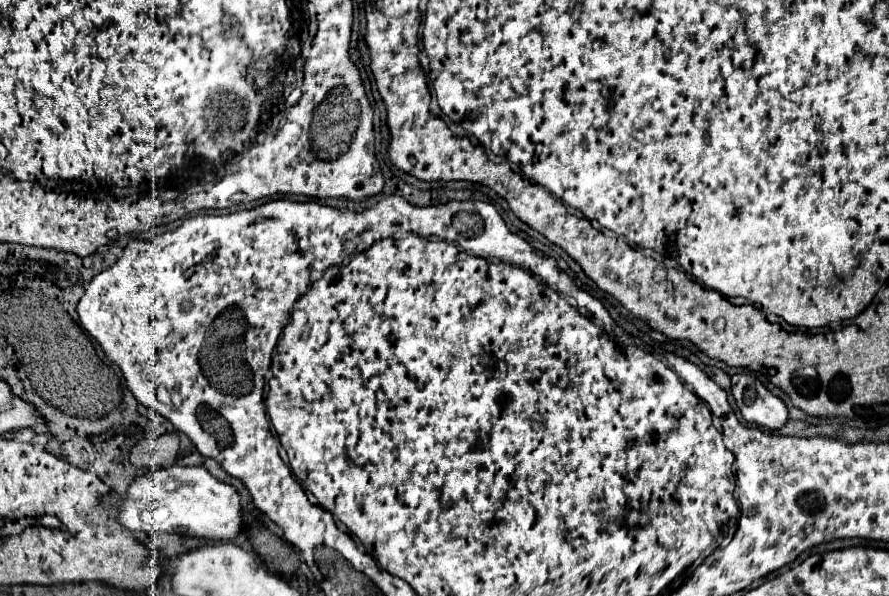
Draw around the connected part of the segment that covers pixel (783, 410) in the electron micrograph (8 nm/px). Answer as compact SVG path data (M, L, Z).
M737 373L731 377L731 393L745 421L763 425L767 429L779 429L785 425L789 413L787 405L773 395L757 377Z

